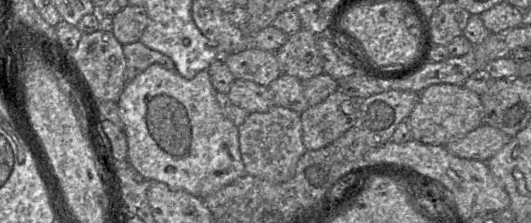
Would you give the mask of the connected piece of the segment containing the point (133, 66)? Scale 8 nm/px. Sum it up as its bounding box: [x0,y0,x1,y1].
[123,41,175,85]

